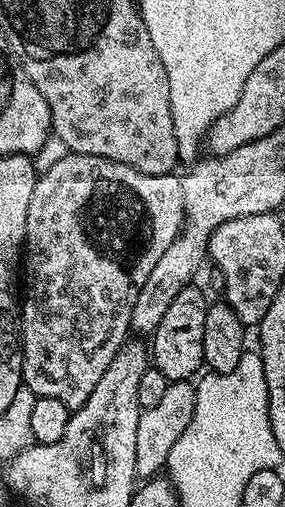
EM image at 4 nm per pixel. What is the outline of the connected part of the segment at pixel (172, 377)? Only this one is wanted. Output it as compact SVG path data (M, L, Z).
M190 284L174 296L162 324L158 324L155 334L150 338L150 362L169 382L183 382L191 379L191 374L199 375L204 366L202 352L202 332L206 332L206 312L210 305L207 298L196 284Z

